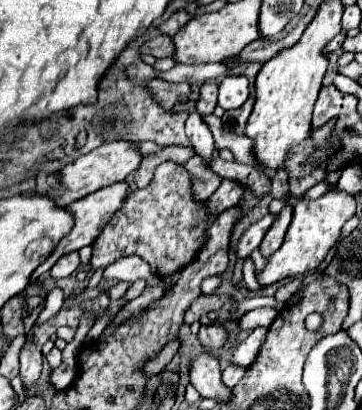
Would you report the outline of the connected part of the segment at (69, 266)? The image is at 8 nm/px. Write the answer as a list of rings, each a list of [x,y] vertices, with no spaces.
[[[73,251],[63,255],[53,267],[51,267],[50,275],[55,277],[55,279],[61,279],[61,277],[67,277],[71,273],[75,273],[75,269],[79,267],[79,253],[78,251]]]

